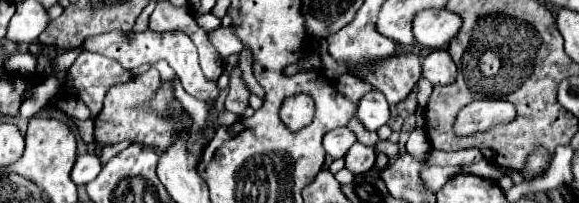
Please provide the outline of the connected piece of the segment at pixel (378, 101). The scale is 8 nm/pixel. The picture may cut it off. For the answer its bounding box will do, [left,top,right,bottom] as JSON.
[356,90,390,132]

